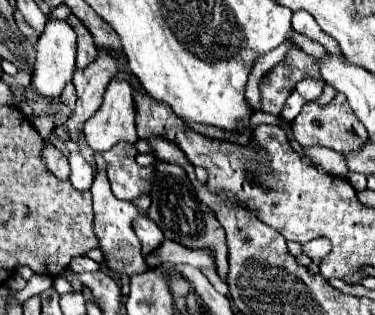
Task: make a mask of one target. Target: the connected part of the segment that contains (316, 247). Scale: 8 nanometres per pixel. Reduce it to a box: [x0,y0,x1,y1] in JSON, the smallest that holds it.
[303,237,331,259]

